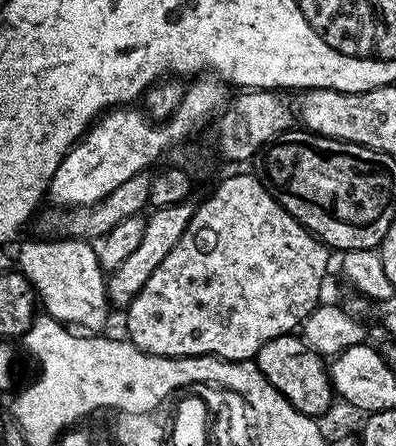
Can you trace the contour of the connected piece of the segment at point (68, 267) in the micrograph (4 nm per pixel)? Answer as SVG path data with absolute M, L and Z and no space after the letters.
M55 238L56 241L28 241L21 245L18 255L16 251L16 265L22 275L34 288L39 304L46 309L45 314L58 322L67 325L80 325L83 330L90 333L100 333L108 321L110 302L107 297L106 272L96 257L95 246L85 239Z

